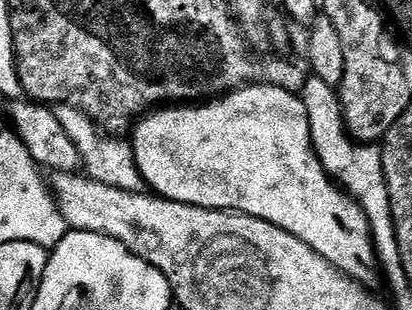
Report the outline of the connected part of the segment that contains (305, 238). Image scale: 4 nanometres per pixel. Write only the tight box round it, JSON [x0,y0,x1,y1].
[129,82,377,286]

